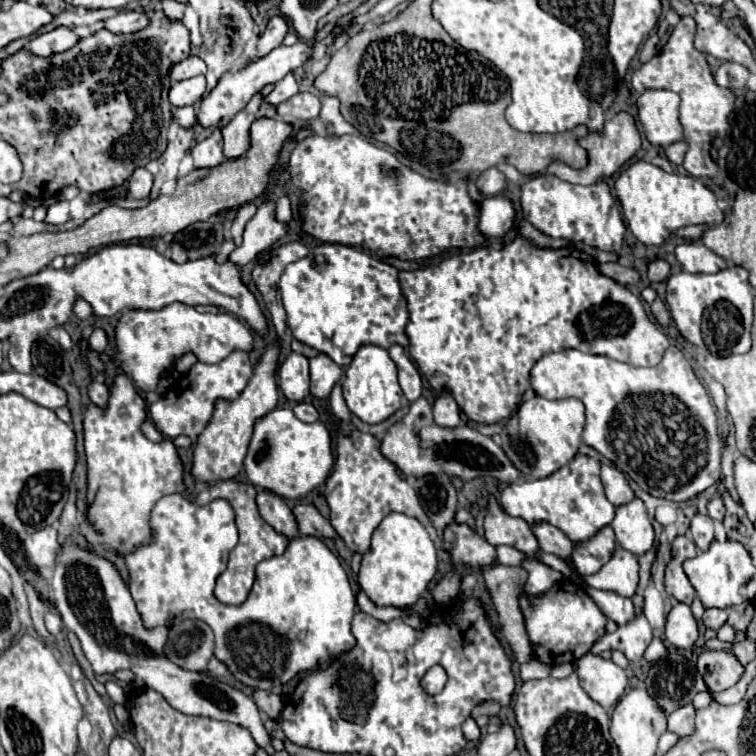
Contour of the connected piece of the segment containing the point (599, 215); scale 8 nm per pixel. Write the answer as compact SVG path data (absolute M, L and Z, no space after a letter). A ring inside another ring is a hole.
M539 174L521 186L521 208L523 218L551 238L583 242L605 252L621 252L627 228L619 204L607 182L599 182L593 186L577 186L559 180L557 176Z

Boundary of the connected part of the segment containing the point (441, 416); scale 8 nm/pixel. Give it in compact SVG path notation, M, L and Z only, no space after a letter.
M441 394L433 404L435 424L443 428L455 428L461 424L461 412L457 402L449 394Z

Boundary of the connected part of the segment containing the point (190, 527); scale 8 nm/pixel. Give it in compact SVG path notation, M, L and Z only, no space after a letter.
M181 494L163 496L151 512L149 526L153 542L139 544L125 556L129 590L137 610L143 616L143 624L153 628L159 624L169 624L171 618L201 618L213 628L215 656L225 662L233 676L245 686L271 690L277 684L293 680L301 672L315 670L317 666L325 668L333 656L355 646L355 638L351 634L355 596L339 558L319 538L293 538L283 556L259 562L251 596L241 606L227 606L221 604L213 594L215 580L226 569L229 553L238 543L238 530L227 500L213 500L207 506L197 506Z

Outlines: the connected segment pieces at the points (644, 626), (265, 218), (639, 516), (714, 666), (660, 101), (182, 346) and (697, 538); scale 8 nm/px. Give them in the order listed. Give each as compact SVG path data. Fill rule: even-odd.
M639 614L629 624L619 626L613 634L605 634L603 638L599 638L593 644L591 652L601 654L603 650L619 650L627 656L629 662L637 662L643 658L643 652L651 644L651 638L653 638L653 630L647 618Z
M265 200L257 214L245 224L243 242L239 248L235 248L229 258L231 262L245 266L247 262L255 260L255 256L267 248L271 248L277 240L281 240L287 234L287 222L279 222L275 218L275 202Z
M635 498L631 504L623 504L615 510L615 520L611 522L617 544L635 556L641 556L653 548L655 530L647 518L645 504Z
M705 648L699 654L697 670L703 676L703 680L711 692L721 692L721 690L727 690L733 684L737 684L737 680L745 672L745 666L739 664L739 660L733 652Z
M645 90L639 100L639 120L645 128L647 140L653 146L669 146L683 140L683 126L679 122L679 94L671 90Z
M173 302L161 310L127 310L123 312L115 332L115 360L145 392L155 390L159 374L169 370L169 366L173 366L173 362L185 352L193 352L199 362L217 364L225 360L233 350L253 350L253 334L237 318L231 314L199 314L193 306L181 302Z
M697 514L693 520L691 520L691 538L693 542L697 544L697 548L701 552L709 550L711 542L715 540L715 534L713 534L713 520L705 514Z

